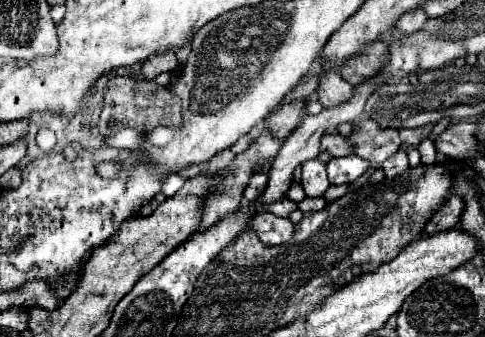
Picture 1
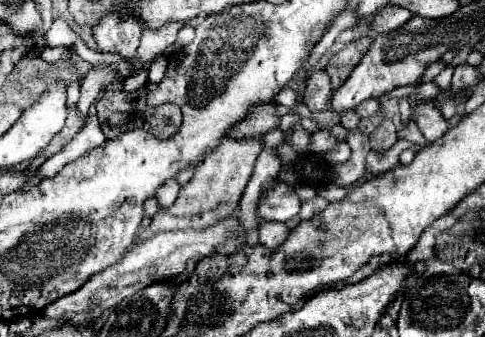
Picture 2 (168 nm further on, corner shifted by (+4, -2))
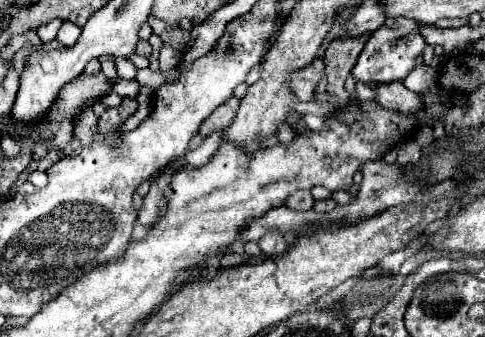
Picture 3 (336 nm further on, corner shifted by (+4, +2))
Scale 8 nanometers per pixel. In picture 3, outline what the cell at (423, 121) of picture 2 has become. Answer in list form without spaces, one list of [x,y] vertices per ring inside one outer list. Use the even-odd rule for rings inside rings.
[[[394,82],[394,84],[372,84],[370,86],[376,94],[376,100],[384,106],[384,108],[392,108],[398,112],[410,112],[410,110],[418,110],[420,104],[420,94],[410,92],[402,82]]]

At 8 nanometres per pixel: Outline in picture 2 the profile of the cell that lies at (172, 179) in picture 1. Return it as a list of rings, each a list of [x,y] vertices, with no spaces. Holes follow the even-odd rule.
[[[174,178],[166,180],[166,182],[158,188],[158,192],[156,192],[158,204],[160,204],[162,208],[166,208],[166,206],[174,204],[174,200],[176,200],[176,196],[178,196],[178,190],[180,190],[180,186],[178,186],[178,182],[176,182]]]

